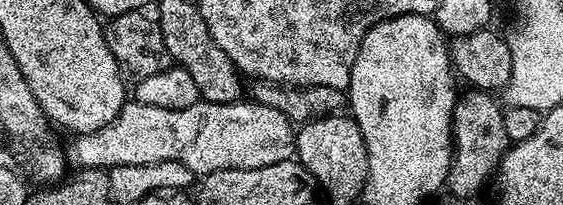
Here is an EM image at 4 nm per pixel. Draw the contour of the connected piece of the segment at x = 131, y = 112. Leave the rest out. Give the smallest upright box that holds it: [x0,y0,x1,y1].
[71,98,297,178]

